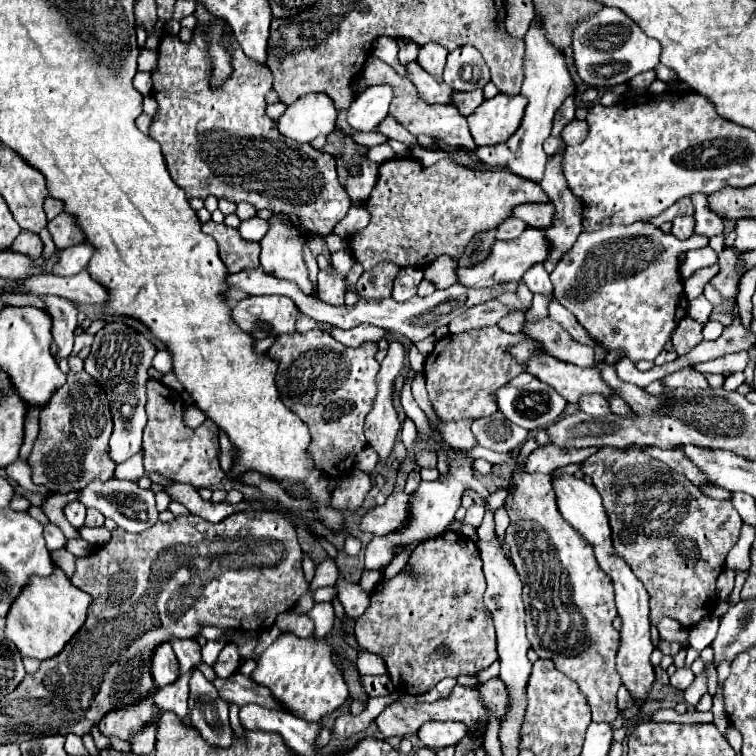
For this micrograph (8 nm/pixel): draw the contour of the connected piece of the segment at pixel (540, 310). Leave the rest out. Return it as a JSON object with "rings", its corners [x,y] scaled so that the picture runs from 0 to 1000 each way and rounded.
{"rings":[[[708,389],[705,397],[708,397],[708,402],[705,402],[702,413],[700,413],[700,423],[716,423],[716,421],[721,421],[724,418],[724,402],[726,402],[726,397],[721,392],[716,392],[716,389]]]}

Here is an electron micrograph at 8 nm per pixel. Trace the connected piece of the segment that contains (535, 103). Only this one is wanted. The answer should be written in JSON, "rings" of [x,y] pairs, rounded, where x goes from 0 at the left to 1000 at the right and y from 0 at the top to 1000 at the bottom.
{"rings":[[[705,24],[692,53],[694,53],[694,106],[692,106],[689,124],[700,132],[692,161],[689,161],[687,172],[671,188],[663,188],[655,193],[639,193],[639,196],[634,196],[631,204],[642,217],[647,217],[652,222],[668,222],[694,238],[713,243],[716,233],[721,228],[721,217],[724,217],[724,204],[718,198],[718,188],[729,177],[731,153],[734,153],[737,143],[747,135],[747,130],[763,124],[763,114],[747,90],[745,71],[731,58],[726,58],[713,24]]]}

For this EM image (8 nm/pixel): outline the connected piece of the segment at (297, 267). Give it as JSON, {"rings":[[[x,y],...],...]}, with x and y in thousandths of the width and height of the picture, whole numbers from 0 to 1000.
{"rings":[[[361,283],[356,288],[356,296],[358,299],[356,299],[353,310],[343,320],[345,323],[345,352],[351,354],[353,362],[374,368],[374,370],[385,370],[385,373],[396,376],[396,381],[403,389],[414,389],[417,378],[409,370],[409,360],[406,360],[406,352],[403,352],[403,344],[401,344],[401,323],[409,315],[417,315],[422,310],[409,307],[406,302],[401,302],[398,291],[393,286],[388,286],[388,283]]]}

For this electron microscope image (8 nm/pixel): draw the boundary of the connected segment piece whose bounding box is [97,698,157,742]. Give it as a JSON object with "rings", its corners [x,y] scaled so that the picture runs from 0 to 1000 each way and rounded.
{"rings":[[[202,923],[189,926],[187,931],[176,931],[152,942],[144,942],[131,958],[131,968],[142,976],[157,976],[165,981],[176,981],[181,968],[189,963],[189,958],[205,944],[208,934],[202,931]]]}

